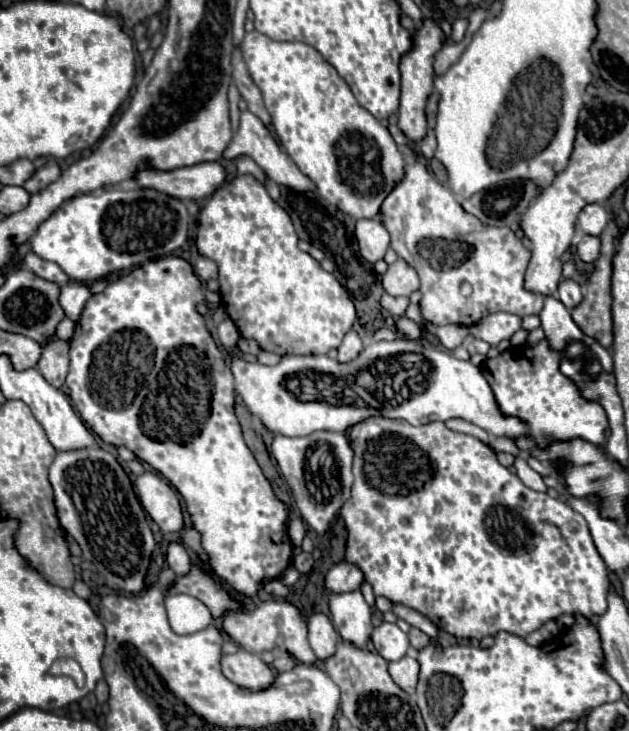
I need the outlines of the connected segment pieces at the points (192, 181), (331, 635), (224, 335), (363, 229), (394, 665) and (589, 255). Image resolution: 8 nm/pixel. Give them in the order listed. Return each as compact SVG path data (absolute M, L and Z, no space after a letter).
M203 162L191 168L177 168L171 172L157 172L145 168L137 174L137 182L147 188L155 188L179 200L205 200L227 178L221 162Z
M313 614L309 618L309 644L319 660L335 656L339 634L325 614Z
M225 318L225 320L217 326L217 332L219 332L221 344L223 344L225 348L229 348L231 352L239 354L239 350L237 350L237 340L241 338L241 334L239 334L239 330L235 328L235 324L233 324L229 318Z
M379 218L357 220L355 236L359 242L359 252L367 262L377 262L385 256L385 250L389 248L389 232Z
M403 656L397 662L389 662L389 674L399 688L403 688L407 694L415 694L415 686L419 678L419 664L415 658Z
M583 236L581 242L577 244L577 256L581 258L581 262L591 264L591 262L595 262L599 258L599 246L601 246L599 238Z

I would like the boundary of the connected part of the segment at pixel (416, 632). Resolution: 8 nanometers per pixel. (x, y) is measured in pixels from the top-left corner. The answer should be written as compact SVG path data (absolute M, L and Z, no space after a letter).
M411 628L411 630L409 630L409 642L411 642L411 646L413 646L413 648L421 650L423 646L427 646L427 644L429 644L429 636L427 636L427 634L423 634L419 628Z

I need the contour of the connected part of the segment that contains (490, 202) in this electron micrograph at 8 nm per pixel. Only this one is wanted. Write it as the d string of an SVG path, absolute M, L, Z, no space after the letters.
M515 180L487 188L461 202L461 206L489 226L519 226L519 214L539 194L533 180Z

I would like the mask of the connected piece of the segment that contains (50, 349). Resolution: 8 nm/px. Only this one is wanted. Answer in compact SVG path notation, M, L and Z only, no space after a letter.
M51 340L45 344L37 370L51 386L61 388L69 372L69 344L63 340Z

